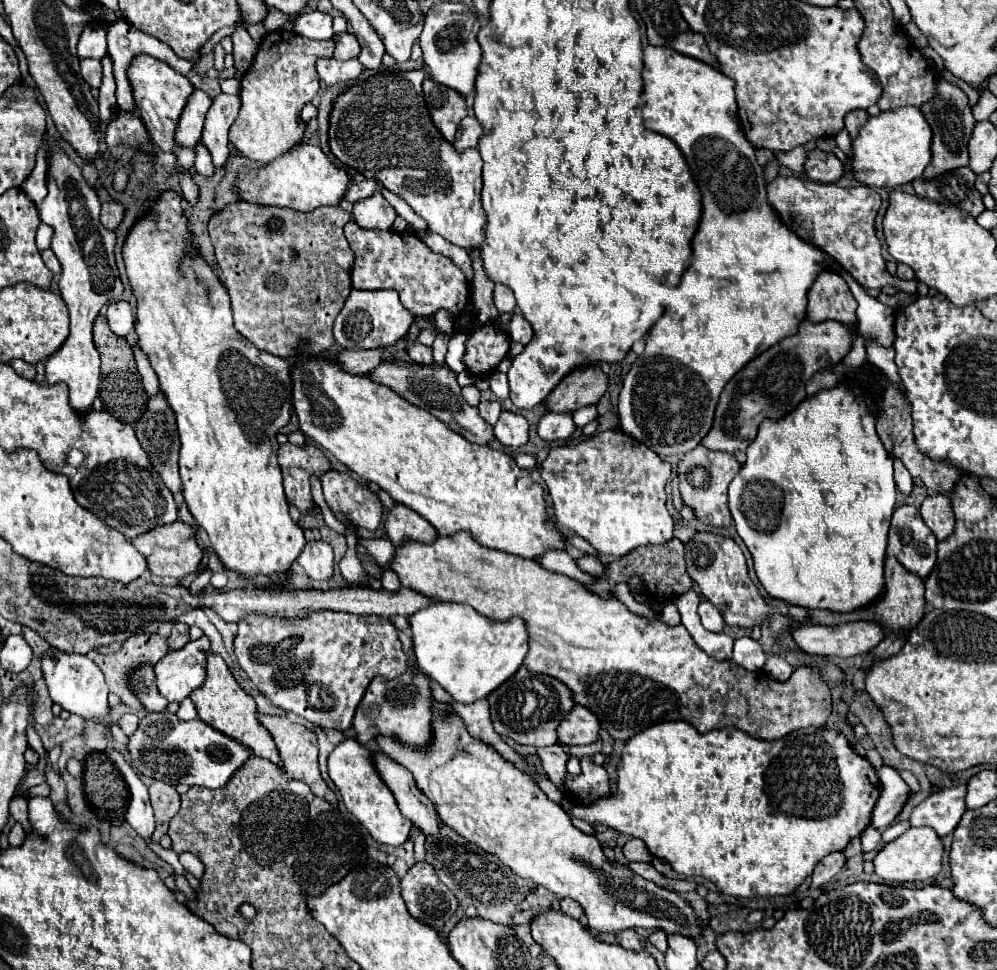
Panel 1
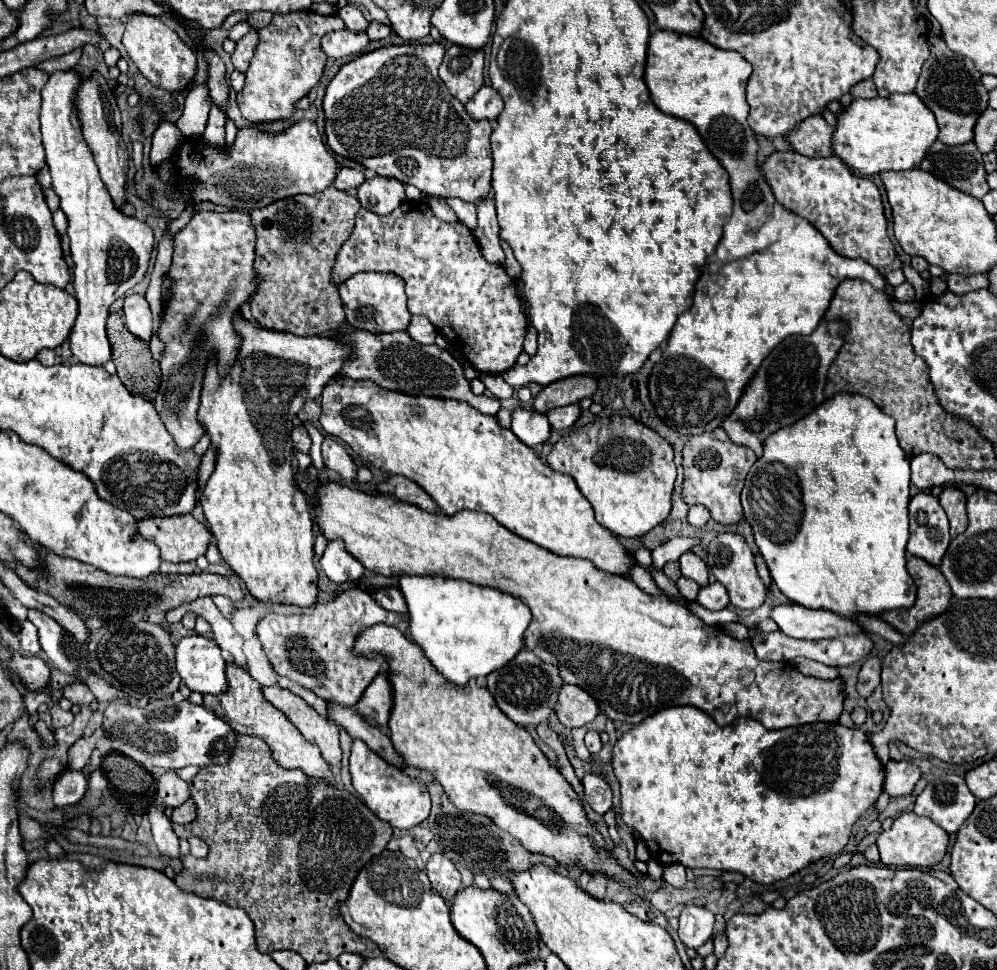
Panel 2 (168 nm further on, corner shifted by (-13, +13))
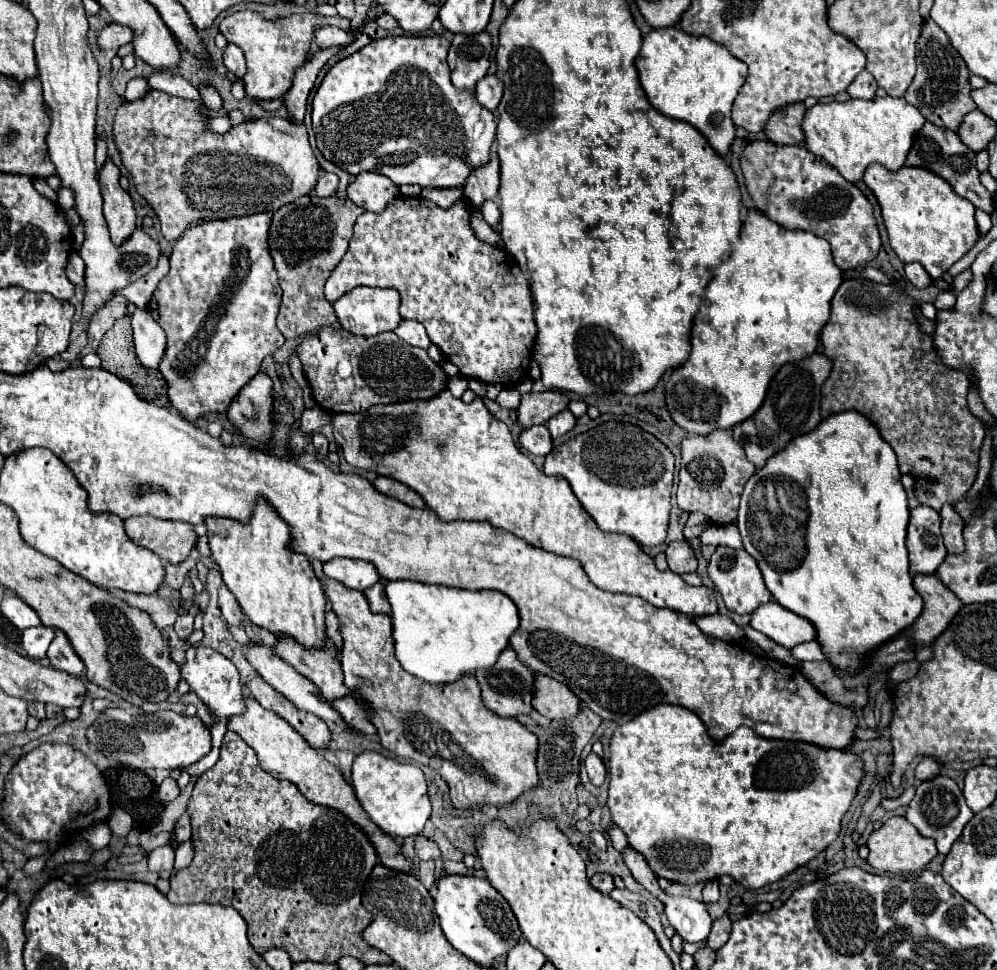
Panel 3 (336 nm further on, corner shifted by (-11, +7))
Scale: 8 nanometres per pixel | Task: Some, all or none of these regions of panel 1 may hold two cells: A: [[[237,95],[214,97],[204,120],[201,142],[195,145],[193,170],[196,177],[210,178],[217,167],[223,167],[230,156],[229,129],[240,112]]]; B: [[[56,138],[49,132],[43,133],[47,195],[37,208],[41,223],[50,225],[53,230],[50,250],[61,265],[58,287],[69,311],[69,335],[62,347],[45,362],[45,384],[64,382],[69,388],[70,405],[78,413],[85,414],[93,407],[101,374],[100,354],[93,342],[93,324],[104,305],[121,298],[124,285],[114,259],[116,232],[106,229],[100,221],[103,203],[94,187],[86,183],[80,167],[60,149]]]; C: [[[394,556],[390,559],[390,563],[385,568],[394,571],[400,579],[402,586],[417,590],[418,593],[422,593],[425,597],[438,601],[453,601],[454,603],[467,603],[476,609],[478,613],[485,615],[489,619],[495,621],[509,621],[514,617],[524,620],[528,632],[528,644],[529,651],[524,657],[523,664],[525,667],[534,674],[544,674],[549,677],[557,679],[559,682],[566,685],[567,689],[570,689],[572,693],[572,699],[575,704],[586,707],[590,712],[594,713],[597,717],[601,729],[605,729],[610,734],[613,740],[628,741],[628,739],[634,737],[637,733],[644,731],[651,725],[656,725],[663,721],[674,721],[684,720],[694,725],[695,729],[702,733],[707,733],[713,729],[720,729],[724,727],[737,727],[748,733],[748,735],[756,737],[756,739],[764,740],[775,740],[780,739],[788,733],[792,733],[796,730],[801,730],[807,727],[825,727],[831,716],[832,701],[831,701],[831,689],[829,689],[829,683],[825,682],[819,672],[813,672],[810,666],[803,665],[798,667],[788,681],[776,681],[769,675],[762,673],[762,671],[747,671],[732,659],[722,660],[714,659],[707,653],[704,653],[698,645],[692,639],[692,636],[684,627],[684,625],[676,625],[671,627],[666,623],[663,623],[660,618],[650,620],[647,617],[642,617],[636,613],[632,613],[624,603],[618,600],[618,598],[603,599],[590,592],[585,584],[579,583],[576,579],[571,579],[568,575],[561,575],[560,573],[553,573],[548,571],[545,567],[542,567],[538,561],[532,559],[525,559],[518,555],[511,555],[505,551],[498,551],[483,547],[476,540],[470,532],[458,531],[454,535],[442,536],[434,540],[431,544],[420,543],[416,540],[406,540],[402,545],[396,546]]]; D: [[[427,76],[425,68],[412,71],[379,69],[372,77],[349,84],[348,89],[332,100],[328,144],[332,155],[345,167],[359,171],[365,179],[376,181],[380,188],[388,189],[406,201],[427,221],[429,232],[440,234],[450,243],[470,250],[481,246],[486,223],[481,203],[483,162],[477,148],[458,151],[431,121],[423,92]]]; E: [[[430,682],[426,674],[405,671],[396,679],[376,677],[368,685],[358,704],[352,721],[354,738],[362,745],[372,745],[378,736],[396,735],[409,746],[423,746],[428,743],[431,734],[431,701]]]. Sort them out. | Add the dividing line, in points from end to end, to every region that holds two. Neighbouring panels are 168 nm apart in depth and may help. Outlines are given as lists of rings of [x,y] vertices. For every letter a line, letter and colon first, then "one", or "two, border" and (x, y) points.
A: two, border (200, 142), (209, 151), (212, 164), (215, 167)
B: one
C: one
D: one
E: one

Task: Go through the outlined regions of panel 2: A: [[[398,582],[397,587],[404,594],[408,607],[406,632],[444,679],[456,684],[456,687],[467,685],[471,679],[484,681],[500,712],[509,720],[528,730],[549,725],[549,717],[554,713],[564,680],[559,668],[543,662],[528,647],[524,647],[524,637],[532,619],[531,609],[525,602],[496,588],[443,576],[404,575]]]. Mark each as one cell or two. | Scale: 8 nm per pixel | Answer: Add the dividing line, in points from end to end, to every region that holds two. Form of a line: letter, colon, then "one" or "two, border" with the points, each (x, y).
A: two, border (523, 646), (508, 663), (491, 671), (484, 681)

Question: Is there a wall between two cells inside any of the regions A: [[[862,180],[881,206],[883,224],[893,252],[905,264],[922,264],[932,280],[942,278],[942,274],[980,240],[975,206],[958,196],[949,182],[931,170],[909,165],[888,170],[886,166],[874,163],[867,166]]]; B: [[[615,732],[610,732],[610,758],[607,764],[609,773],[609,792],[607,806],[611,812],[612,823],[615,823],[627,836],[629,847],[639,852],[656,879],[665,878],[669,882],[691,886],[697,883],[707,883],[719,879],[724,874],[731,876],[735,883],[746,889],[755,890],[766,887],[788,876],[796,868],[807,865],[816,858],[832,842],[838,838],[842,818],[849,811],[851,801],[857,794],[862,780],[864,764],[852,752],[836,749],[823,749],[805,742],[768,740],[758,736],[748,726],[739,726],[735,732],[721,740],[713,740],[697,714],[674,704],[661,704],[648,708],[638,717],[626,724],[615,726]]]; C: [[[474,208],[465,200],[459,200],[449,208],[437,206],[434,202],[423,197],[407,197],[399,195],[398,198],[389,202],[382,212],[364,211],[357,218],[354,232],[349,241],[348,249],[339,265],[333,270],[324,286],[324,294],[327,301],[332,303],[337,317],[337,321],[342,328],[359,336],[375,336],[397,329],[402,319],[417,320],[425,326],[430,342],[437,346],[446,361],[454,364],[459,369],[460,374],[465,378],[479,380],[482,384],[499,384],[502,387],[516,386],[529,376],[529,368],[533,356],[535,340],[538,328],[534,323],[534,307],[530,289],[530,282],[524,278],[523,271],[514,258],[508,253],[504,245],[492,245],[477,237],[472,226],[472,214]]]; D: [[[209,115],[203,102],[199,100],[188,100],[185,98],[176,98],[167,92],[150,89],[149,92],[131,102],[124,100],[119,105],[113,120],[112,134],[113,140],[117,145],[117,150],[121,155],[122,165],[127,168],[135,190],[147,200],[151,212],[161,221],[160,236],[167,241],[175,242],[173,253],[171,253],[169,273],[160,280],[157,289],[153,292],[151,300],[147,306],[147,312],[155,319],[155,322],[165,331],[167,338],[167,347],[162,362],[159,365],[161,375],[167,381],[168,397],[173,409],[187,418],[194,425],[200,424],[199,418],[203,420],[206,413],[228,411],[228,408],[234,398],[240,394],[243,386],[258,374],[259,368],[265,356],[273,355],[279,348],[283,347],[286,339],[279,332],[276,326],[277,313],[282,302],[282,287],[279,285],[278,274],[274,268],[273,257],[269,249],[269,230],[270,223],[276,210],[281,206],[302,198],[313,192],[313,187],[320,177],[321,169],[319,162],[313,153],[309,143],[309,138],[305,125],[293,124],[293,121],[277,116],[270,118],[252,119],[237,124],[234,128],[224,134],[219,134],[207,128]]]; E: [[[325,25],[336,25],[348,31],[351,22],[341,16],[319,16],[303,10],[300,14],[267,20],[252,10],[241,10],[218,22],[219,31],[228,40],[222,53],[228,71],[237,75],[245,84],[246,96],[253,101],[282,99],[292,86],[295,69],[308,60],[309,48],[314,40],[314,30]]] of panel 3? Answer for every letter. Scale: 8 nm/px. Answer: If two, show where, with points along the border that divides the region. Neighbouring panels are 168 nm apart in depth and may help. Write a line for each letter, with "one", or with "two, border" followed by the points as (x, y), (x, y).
A: one
B: one
C: two, border (332, 303), (343, 293), (359, 285), (392, 287), (399, 295), (398, 313), (402, 318)
D: two, border (273, 213), (271, 211), (261, 211), (194, 223), (175, 242)
E: two, border (229, 43), (233, 42), (243, 53), (245, 73), (242, 79)

